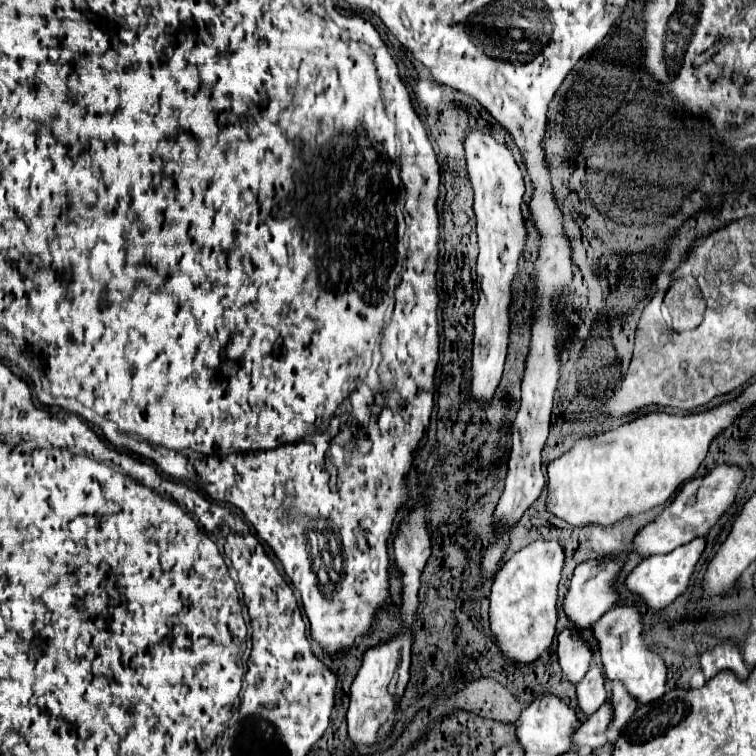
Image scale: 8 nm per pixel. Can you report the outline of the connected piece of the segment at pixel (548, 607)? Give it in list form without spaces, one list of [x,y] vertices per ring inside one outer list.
[[[537,540],[519,550],[495,576],[491,592],[491,630],[501,652],[511,662],[529,664],[553,642],[557,624],[557,598],[565,550],[555,540]]]

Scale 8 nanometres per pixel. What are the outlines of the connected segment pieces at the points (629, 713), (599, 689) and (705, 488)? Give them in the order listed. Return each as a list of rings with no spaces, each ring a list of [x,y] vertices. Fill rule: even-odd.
[[[615,682],[615,684],[613,684],[611,706],[613,706],[613,712],[615,712],[613,726],[619,726],[619,724],[623,724],[623,722],[627,722],[627,720],[633,718],[639,702],[623,688],[623,682]]]
[[[593,664],[585,674],[585,678],[577,684],[577,698],[579,698],[581,710],[589,716],[597,712],[603,702],[607,702],[605,676],[597,664]]]
[[[719,464],[707,476],[689,480],[679,490],[679,494],[675,496],[671,506],[667,506],[655,522],[647,524],[635,536],[635,550],[639,554],[643,554],[643,556],[667,554],[667,552],[675,550],[677,546],[693,540],[695,536],[705,536],[717,524],[717,520],[731,508],[731,504],[735,502],[737,488],[739,488],[743,476],[745,474],[743,474],[743,470],[739,466]]]

